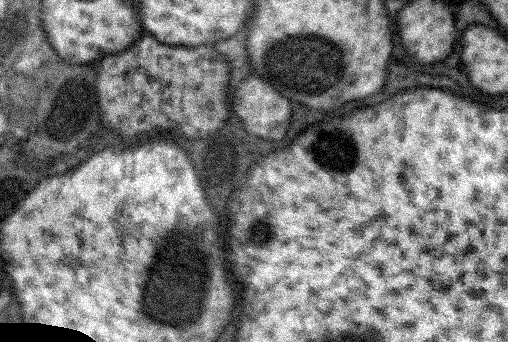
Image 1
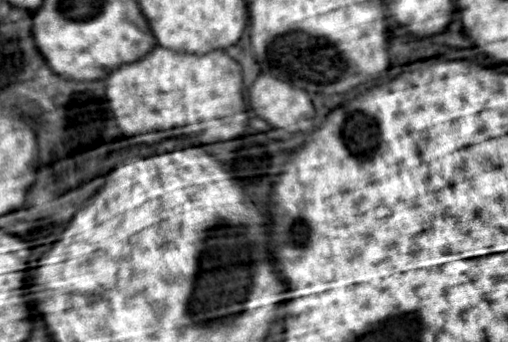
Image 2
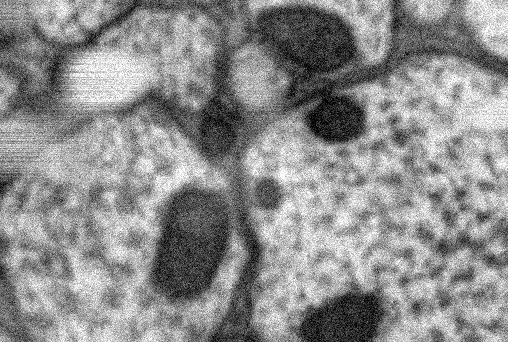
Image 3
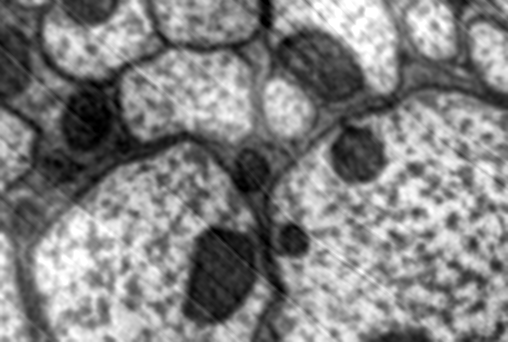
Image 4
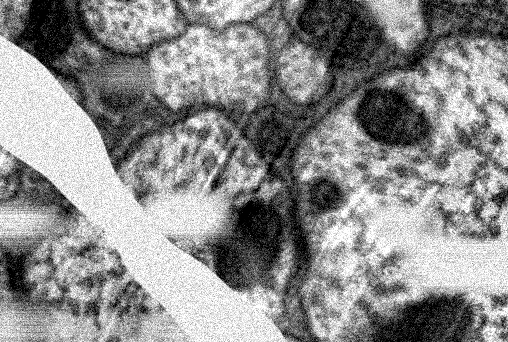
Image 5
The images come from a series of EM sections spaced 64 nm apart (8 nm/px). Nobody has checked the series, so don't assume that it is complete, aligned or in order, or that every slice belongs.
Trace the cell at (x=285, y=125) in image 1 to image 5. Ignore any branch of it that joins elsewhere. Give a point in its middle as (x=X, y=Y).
(x=302, y=75)

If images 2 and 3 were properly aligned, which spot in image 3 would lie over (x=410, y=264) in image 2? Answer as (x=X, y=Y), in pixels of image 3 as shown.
(x=377, y=241)

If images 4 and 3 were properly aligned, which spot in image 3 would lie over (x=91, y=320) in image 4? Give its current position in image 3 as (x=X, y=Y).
(x=51, y=270)

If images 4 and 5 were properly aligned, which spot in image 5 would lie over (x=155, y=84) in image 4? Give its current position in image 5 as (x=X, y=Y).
(x=177, y=61)

